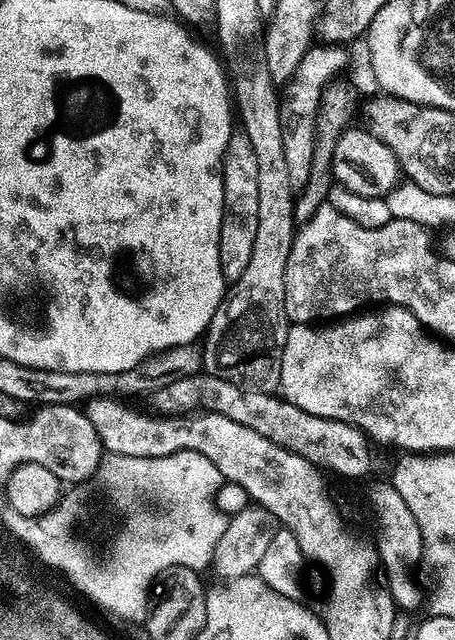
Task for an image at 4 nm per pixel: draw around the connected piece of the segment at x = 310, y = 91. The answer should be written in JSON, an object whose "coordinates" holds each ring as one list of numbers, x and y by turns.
{"coordinates":[[338,44,311,45,310,50,304,56,304,60,300,60,296,72,291,76,289,82,285,83,284,89,281,91,280,101,278,103,280,132,284,132,284,157,288,163,288,176,291,178,295,188,301,188,308,184,308,172,312,164,312,148,316,144,316,124,314,123,314,118,318,114,322,89,328,83,335,81,341,75,338,73,346,66,346,54,342,50,345,49]]}

